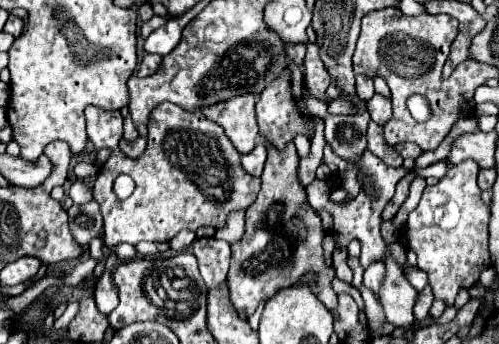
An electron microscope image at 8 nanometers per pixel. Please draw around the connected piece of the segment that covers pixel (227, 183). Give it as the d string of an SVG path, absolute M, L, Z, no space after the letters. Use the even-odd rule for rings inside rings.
M161 103L155 111L151 111L151 123L147 125L147 147L145 153L137 159L127 157L119 149L120 139L123 135L123 118L119 111L103 111L99 107L89 105L85 109L85 119L87 119L87 135L93 141L95 147L107 147L111 149L111 157L101 165L99 175L93 185L93 195L95 201L101 205L101 215L105 219L105 243L110 249L105 269L98 280L95 288L95 302L100 312L108 315L118 305L119 298L117 288L113 285L112 272L117 265L118 257L113 251L113 245L117 243L131 243L135 245L137 241L171 241L179 231L189 229L197 231L201 225L213 225L215 229L223 227L227 213L233 209L247 209L259 189L261 181L251 179L239 163L239 153L231 145L231 141L225 137L223 129L209 121L201 111L185 111L181 107L175 107L173 103ZM121 175L129 175L135 181L135 191L131 197L119 201L117 195L113 193L113 181Z

